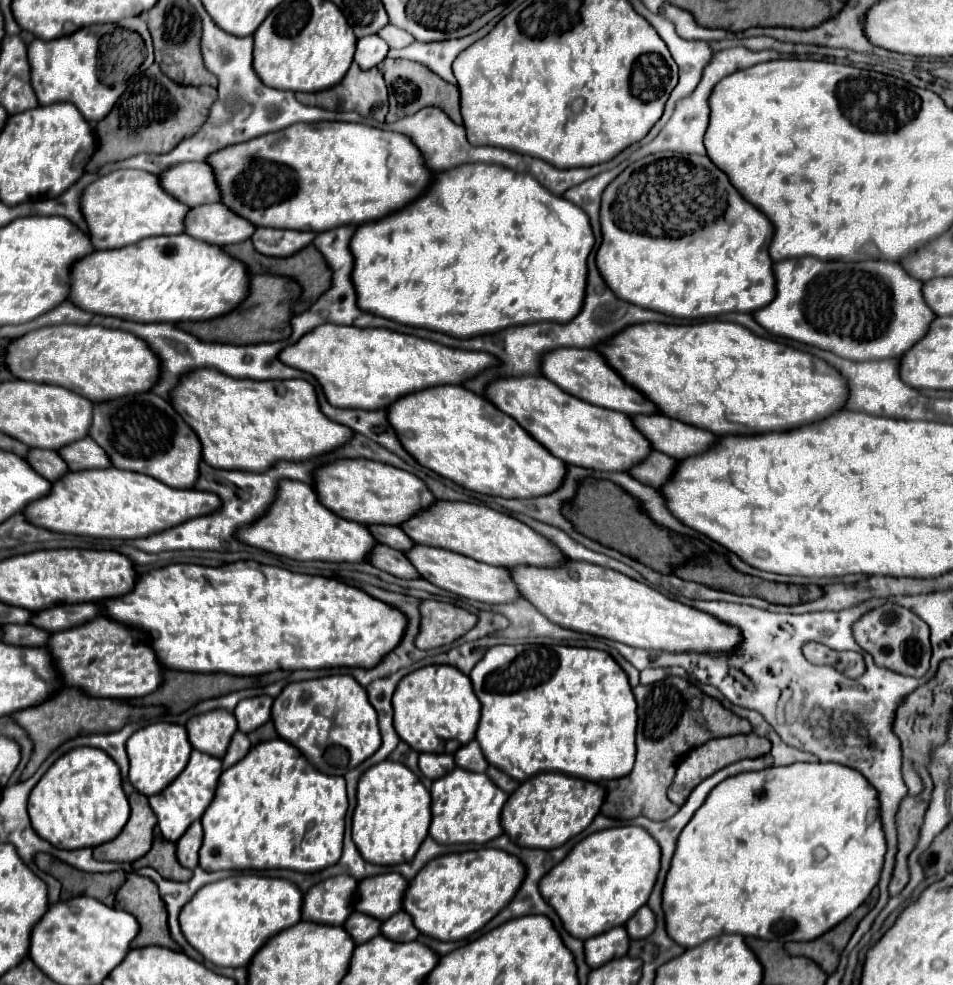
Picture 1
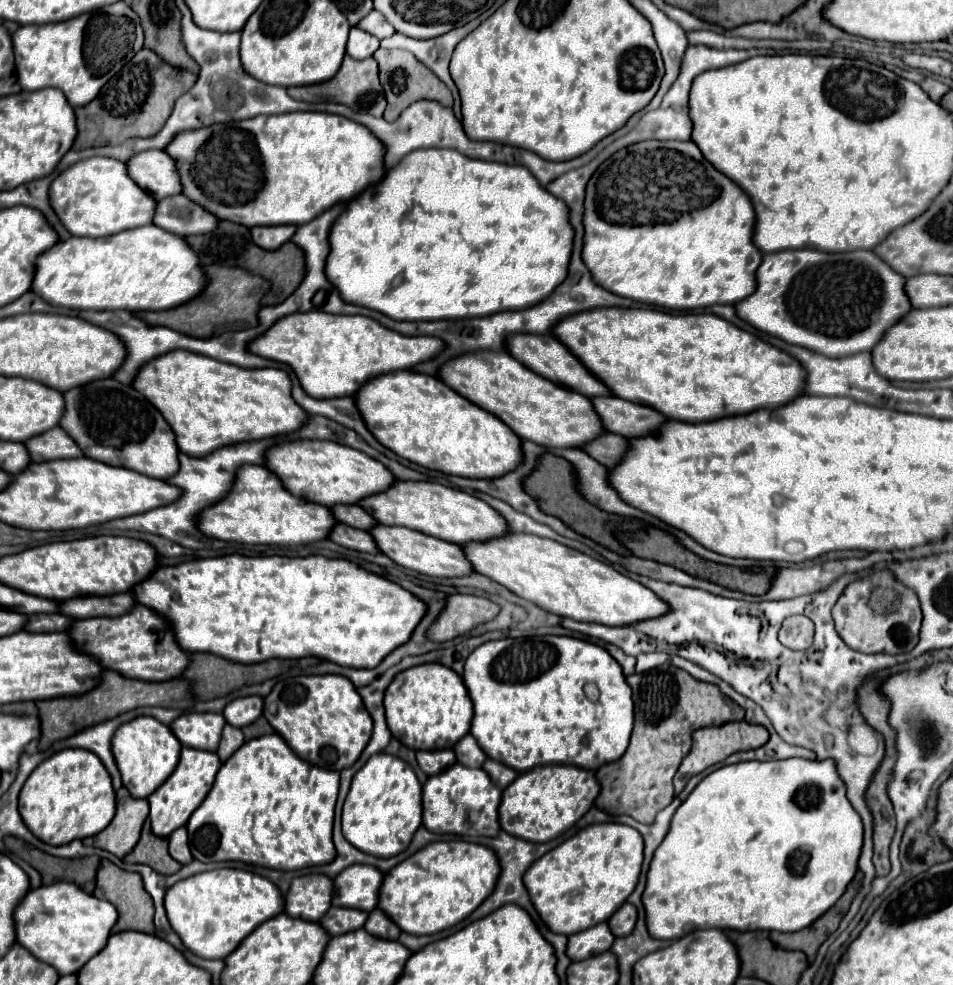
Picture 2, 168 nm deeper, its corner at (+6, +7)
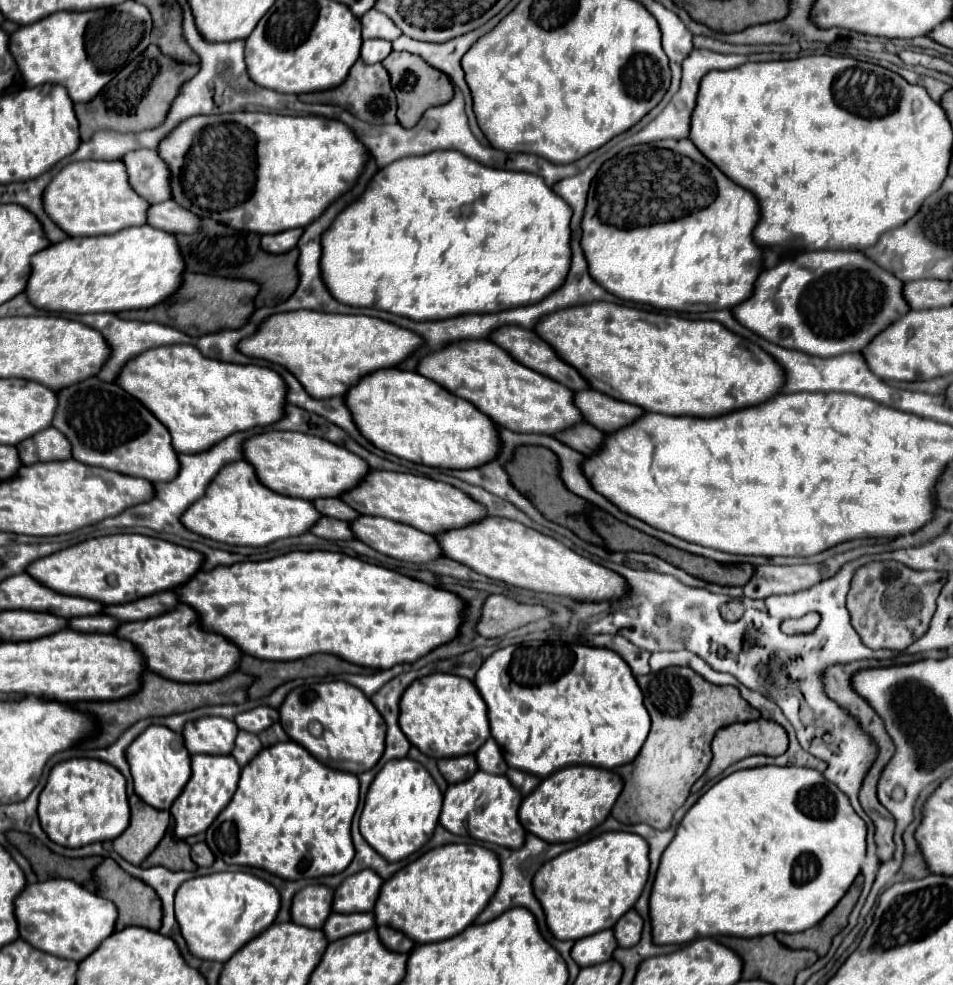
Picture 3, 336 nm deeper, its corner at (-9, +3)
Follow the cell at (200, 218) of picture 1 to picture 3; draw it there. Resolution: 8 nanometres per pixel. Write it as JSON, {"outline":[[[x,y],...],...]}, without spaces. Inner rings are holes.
{"outline":[[[173,199],[167,203],[157,203],[151,205],[149,211],[149,225],[167,233],[185,233],[185,235],[195,235],[203,229],[201,217],[191,213],[189,209],[177,205]]]}

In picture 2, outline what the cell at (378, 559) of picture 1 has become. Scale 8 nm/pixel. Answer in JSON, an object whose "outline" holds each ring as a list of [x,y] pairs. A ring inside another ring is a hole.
{"outline":[[[336,523],[328,535],[328,539],[332,539],[334,543],[348,547],[348,549],[356,549],[356,551],[368,551],[368,553],[378,553],[376,543],[372,541],[372,537],[356,527],[344,525],[344,523]]]}

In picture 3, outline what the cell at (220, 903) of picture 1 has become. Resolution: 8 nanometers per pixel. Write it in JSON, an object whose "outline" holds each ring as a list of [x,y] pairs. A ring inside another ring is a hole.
{"outline":[[[211,873],[189,879],[175,893],[175,917],[189,951],[199,959],[229,961],[245,943],[261,935],[281,909],[279,891],[251,873]]]}

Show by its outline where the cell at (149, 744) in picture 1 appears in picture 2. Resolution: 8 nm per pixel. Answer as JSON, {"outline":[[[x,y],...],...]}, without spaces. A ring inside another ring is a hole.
{"outline":[[[136,717],[118,727],[112,737],[112,753],[122,775],[124,787],[136,799],[150,797],[176,769],[182,745],[174,739],[170,727],[162,725],[154,717]]]}

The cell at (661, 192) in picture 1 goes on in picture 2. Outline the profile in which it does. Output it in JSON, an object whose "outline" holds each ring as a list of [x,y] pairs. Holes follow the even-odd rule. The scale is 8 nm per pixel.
{"outline":[[[640,141],[626,149],[616,151],[610,159],[606,159],[596,173],[590,177],[586,185],[586,199],[584,199],[584,245],[582,245],[582,261],[590,269],[592,279],[596,285],[604,287],[606,291],[612,291],[620,297],[630,297],[642,303],[660,305],[666,309],[700,309],[710,307],[716,303],[734,305],[740,299],[746,299],[756,291],[756,269],[762,261],[760,249],[752,243],[752,229],[754,229],[754,207],[748,199],[748,195],[732,183],[726,175],[716,171],[700,153],[700,149],[692,141]]]}

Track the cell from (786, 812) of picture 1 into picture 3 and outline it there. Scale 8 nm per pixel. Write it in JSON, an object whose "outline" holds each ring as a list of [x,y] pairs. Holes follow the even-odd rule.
{"outline":[[[755,767],[735,771],[715,783],[707,793],[699,797],[699,801],[685,813],[683,821],[677,827],[677,833],[669,847],[663,851],[661,865],[653,883],[649,907],[651,907],[651,925],[653,925],[653,939],[659,945],[683,945],[699,937],[713,937],[713,935],[733,935],[733,937],[761,937],[769,933],[801,933],[805,929],[815,927],[821,919],[841,901],[847,893],[855,877],[861,873],[861,863],[867,853],[867,825],[865,821],[853,811],[849,797],[823,773],[809,769],[809,767]]]}

